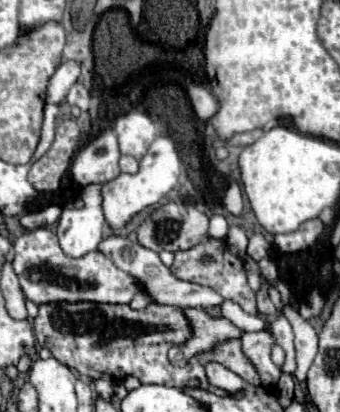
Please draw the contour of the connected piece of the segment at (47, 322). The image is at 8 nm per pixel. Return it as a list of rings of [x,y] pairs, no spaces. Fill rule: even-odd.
[[[42,303],[38,317],[34,319],[36,341],[40,347],[52,351],[52,357],[68,367],[76,369],[82,377],[120,381],[128,375],[140,383],[158,383],[182,389],[184,385],[202,387],[222,395],[220,389],[212,387],[204,375],[208,361],[218,361],[252,385],[260,385],[260,373],[254,363],[244,355],[240,339],[228,339],[222,345],[206,353],[198,353],[190,363],[180,369],[168,361],[168,349],[182,345],[192,337],[192,325],[184,315],[182,307],[150,303],[148,307],[134,311],[130,305],[104,305],[104,303]],[[120,377],[120,379],[118,379]]]

